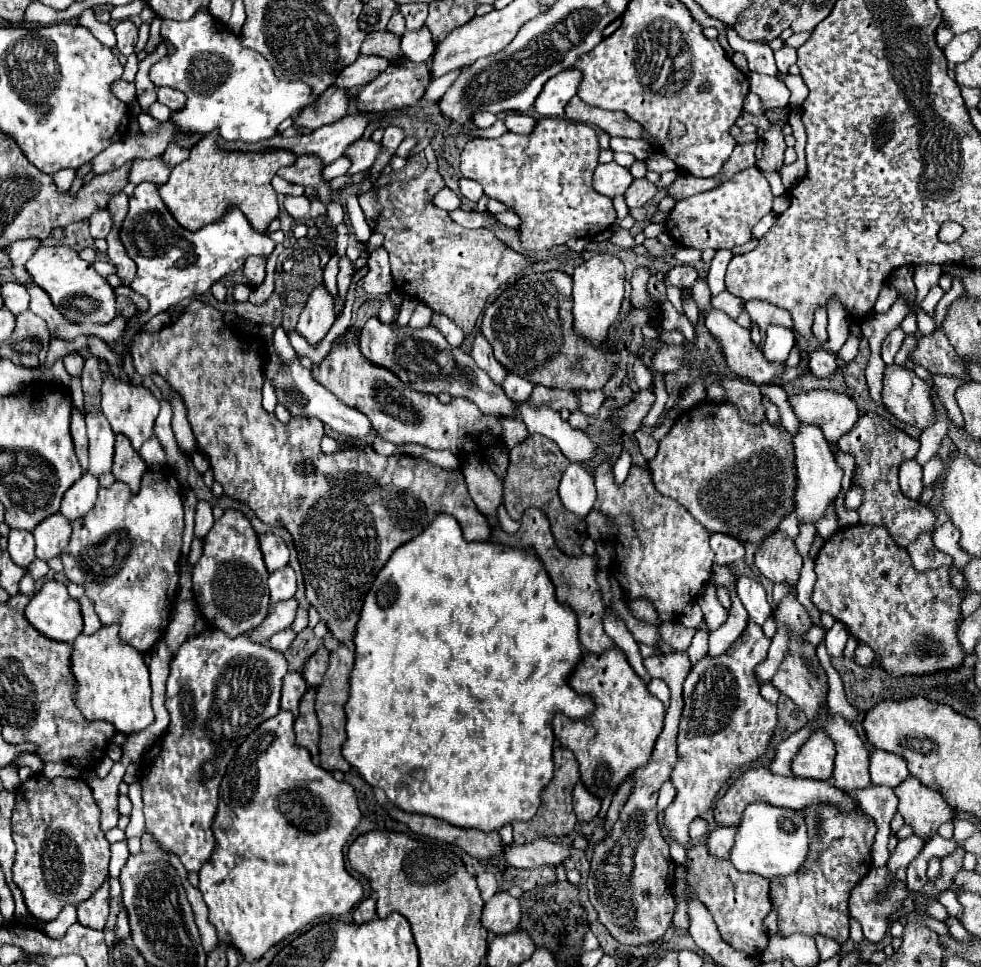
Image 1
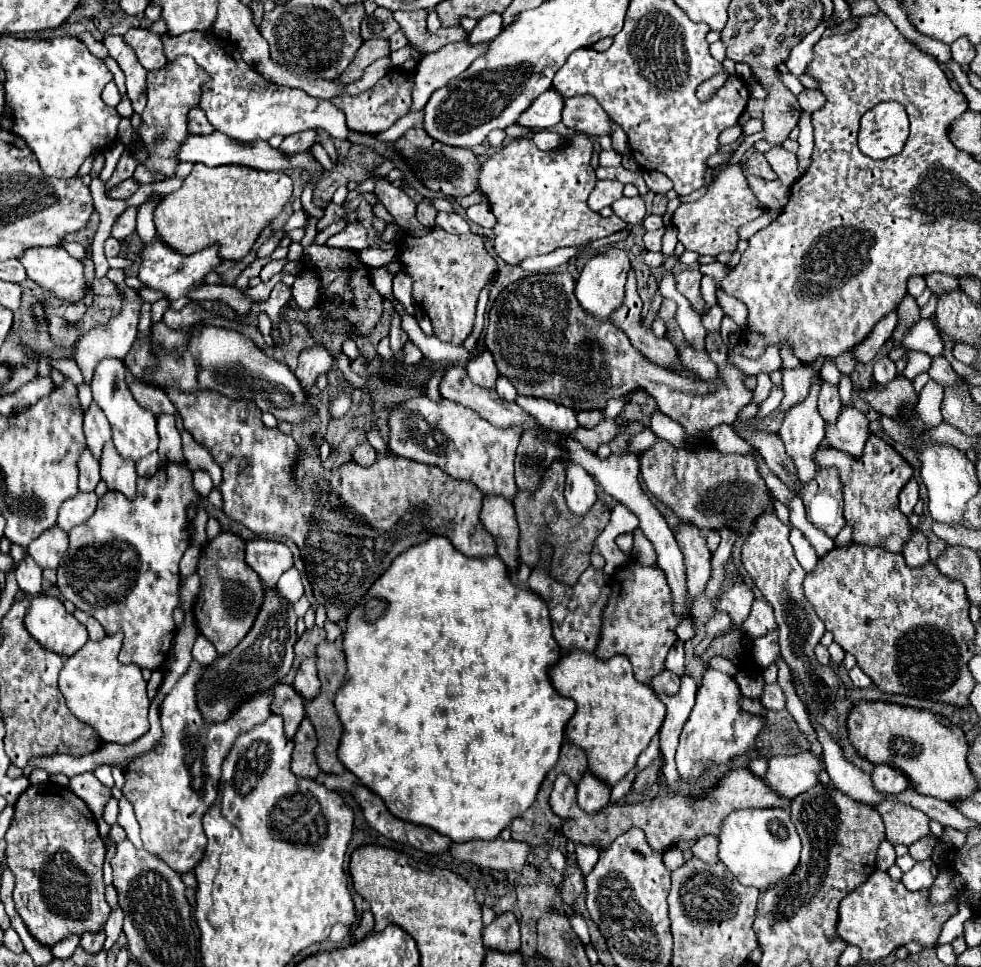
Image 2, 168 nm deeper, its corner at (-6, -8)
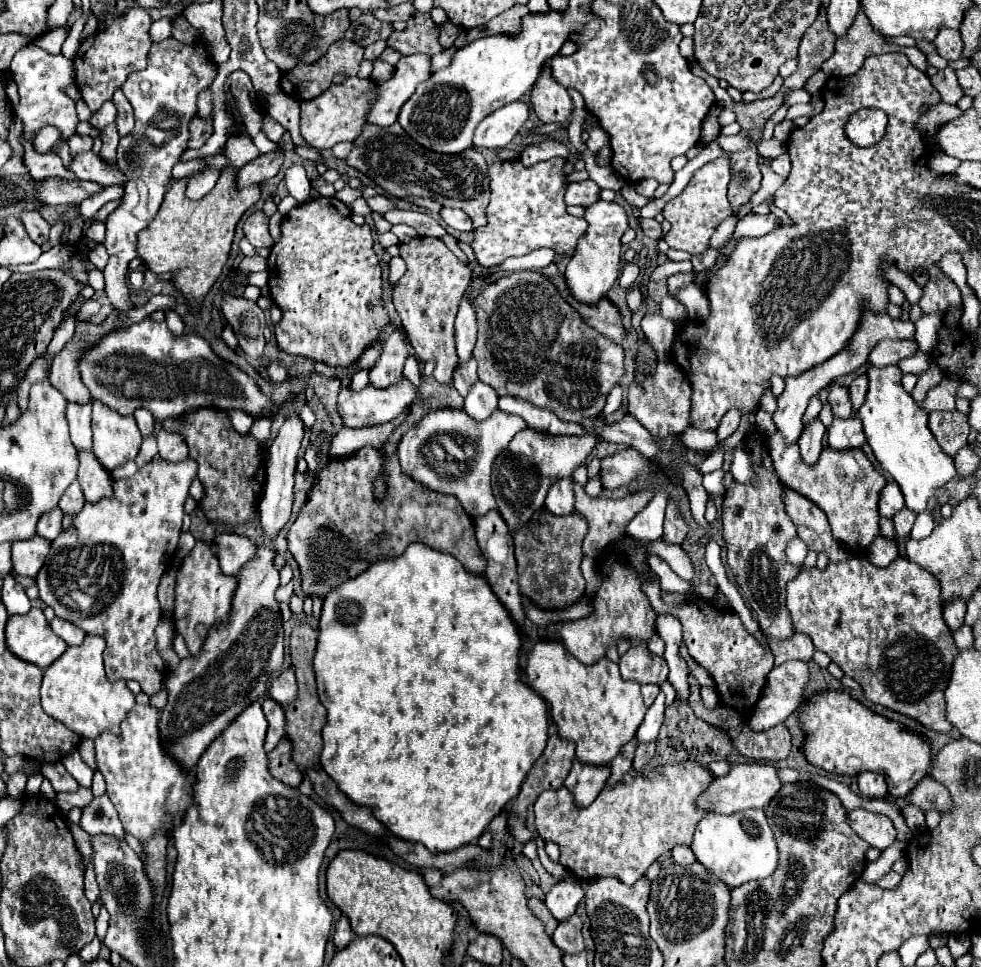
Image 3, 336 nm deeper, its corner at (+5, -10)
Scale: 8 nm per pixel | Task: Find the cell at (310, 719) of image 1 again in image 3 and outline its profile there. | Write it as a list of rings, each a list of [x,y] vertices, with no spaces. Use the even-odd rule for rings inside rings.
[[[284,737],[276,747],[274,751],[268,753],[268,771],[274,779],[280,779],[284,785],[288,787],[298,787],[300,781],[302,781],[302,773],[298,771],[296,763],[292,761],[290,757],[292,753],[292,747],[290,747],[290,741]]]

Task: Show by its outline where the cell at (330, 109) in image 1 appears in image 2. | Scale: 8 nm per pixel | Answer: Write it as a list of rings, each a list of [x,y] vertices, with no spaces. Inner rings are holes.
[[[307,129],[303,133],[293,133],[291,137],[287,137],[279,149],[283,149],[285,153],[297,153],[297,151],[307,151],[315,141],[317,141],[317,129]]]

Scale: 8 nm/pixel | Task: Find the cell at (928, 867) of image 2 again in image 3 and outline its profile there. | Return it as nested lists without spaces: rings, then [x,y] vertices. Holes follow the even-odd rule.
[[[890,871],[890,873],[886,873],[882,879],[878,879],[876,885],[882,887],[882,889],[894,889],[894,887],[898,887],[900,879],[902,879],[902,877],[900,877],[898,873],[892,873],[892,871]]]

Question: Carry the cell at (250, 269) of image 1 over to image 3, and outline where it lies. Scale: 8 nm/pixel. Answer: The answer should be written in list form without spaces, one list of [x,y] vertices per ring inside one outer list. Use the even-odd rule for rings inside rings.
[[[264,211],[252,213],[244,221],[244,235],[254,247],[272,247],[274,239],[268,233],[268,215]]]

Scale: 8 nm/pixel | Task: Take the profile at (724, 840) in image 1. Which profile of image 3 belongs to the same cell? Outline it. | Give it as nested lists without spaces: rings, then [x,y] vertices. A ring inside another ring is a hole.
[[[686,845],[674,847],[674,849],[672,849],[672,859],[674,859],[674,863],[678,863],[678,865],[690,865],[690,863],[696,861],[696,857],[692,855],[692,849],[686,847]]]

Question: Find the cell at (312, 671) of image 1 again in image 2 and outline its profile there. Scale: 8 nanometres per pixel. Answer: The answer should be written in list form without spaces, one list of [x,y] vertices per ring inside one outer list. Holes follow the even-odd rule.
[[[303,659],[301,667],[297,671],[297,677],[293,681],[293,687],[305,699],[311,699],[311,697],[315,697],[315,693],[319,693],[319,677],[317,677],[315,659]]]

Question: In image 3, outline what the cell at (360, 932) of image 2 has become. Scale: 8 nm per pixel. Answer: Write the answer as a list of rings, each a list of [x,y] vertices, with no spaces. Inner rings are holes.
[[[344,915],[336,921],[332,941],[334,941],[334,945],[336,945],[336,951],[344,949],[344,947],[352,941],[352,929],[350,929],[350,923],[348,923],[348,919],[346,919]]]

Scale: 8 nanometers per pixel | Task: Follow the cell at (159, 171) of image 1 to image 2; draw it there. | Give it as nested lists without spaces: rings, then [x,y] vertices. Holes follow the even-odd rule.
[[[131,177],[131,179],[119,183],[115,189],[111,189],[111,191],[107,193],[107,197],[111,197],[111,199],[129,199],[137,189],[139,189],[139,183]]]

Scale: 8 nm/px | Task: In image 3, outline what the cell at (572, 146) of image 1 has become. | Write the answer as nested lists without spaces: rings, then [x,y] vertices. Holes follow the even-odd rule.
[[[554,157],[530,167],[524,167],[520,161],[496,161],[488,167],[492,189],[492,199],[486,209],[488,225],[474,231],[474,241],[470,245],[482,267],[498,265],[508,257],[526,255],[540,247],[554,249],[556,253],[574,251],[576,241],[586,233],[588,223],[566,213],[564,163],[562,157]]]

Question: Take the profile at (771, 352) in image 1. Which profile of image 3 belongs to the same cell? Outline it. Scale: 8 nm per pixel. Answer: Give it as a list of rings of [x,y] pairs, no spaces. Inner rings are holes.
[[[730,409],[730,411],[724,415],[724,419],[720,421],[718,429],[716,429],[718,443],[724,441],[726,437],[730,437],[730,435],[738,429],[738,425],[740,425],[740,411],[738,411],[738,409]]]

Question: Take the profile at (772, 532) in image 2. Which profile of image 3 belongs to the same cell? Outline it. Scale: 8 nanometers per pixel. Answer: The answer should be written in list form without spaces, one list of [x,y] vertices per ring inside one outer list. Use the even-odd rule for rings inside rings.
[[[752,427],[740,447],[750,455],[754,481],[748,485],[736,483],[724,495],[722,525],[728,547],[728,565],[736,575],[736,583],[754,611],[760,629],[774,639],[788,639],[794,633],[794,627],[784,605],[784,595],[786,583],[800,573],[800,567],[788,563],[784,549],[796,537],[796,527],[784,511],[784,485],[772,467],[772,457],[768,455],[768,437],[758,427]]]

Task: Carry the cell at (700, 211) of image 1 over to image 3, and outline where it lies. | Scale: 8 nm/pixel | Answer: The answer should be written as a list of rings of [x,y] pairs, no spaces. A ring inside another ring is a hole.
[[[718,157],[710,163],[706,163],[704,167],[700,167],[694,177],[690,179],[690,183],[686,185],[686,189],[670,199],[664,207],[664,219],[670,221],[670,231],[664,237],[664,241],[678,251],[688,251],[690,255],[700,255],[702,251],[706,251],[708,241],[712,237],[712,233],[716,231],[716,227],[732,215],[728,197],[726,197],[726,187],[730,181],[730,161],[728,157]]]

